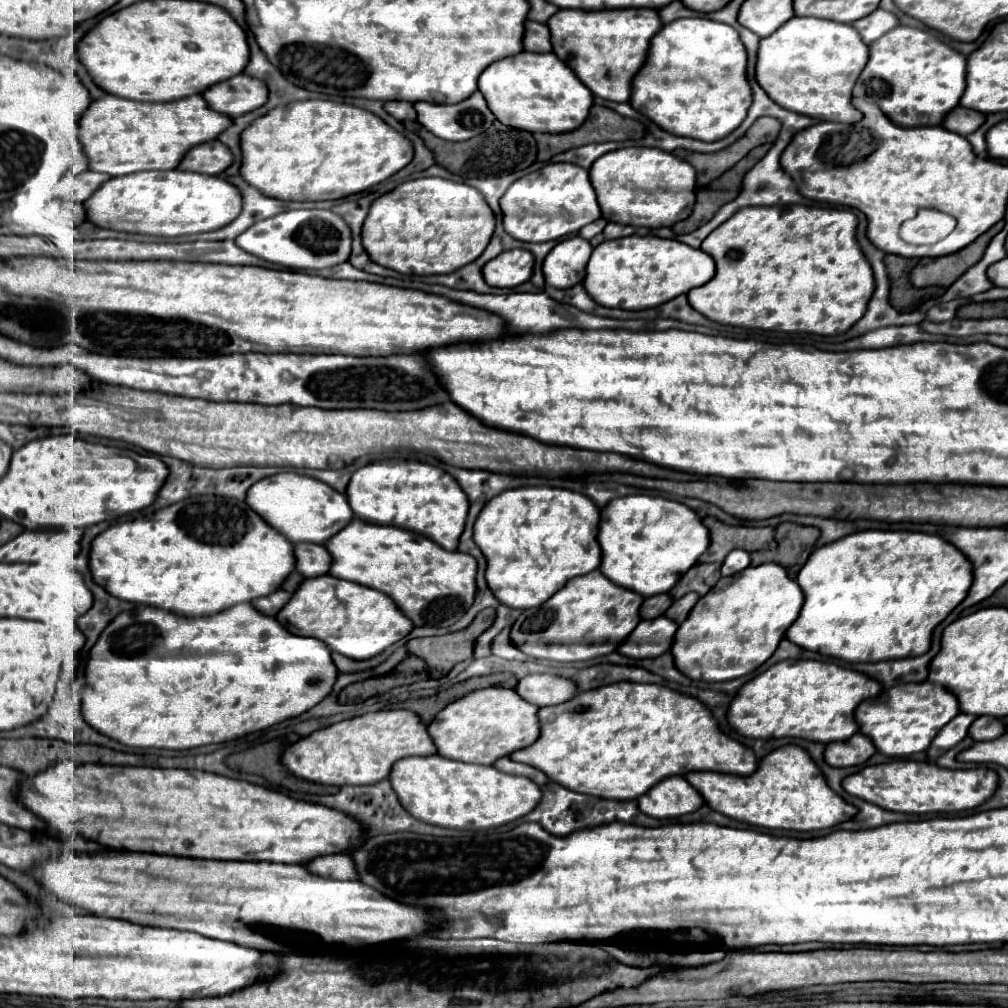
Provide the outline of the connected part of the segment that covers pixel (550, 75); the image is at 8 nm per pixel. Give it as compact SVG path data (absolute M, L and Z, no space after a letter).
M521 51L495 61L481 73L479 91L503 125L539 133L567 133L577 129L593 105L593 93L555 53Z

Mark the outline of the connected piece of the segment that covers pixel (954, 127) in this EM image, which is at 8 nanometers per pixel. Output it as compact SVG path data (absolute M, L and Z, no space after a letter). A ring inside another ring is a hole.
M953 109L947 115L943 127L949 127L949 131L957 131L959 135L969 135L969 133L977 131L985 123L985 119L987 119L987 115L983 115L983 113L979 115L979 113L967 111L967 109ZM957 111L963 111L963 115L959 115Z

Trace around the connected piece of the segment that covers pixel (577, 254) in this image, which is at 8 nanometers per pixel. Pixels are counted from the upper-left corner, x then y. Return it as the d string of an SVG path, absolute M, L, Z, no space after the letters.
M569 237L559 241L543 263L545 283L555 289L569 289L583 281L585 267L591 257L591 243L577 237Z

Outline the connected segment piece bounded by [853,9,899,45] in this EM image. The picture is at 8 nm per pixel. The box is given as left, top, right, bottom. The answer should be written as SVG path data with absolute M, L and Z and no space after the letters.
M877 9L873 11L873 15L867 15L865 19L859 19L857 23L853 23L853 27L857 29L857 33L867 45L871 45L873 41L877 41L881 35L885 35L897 25L899 25L899 19L885 9Z

